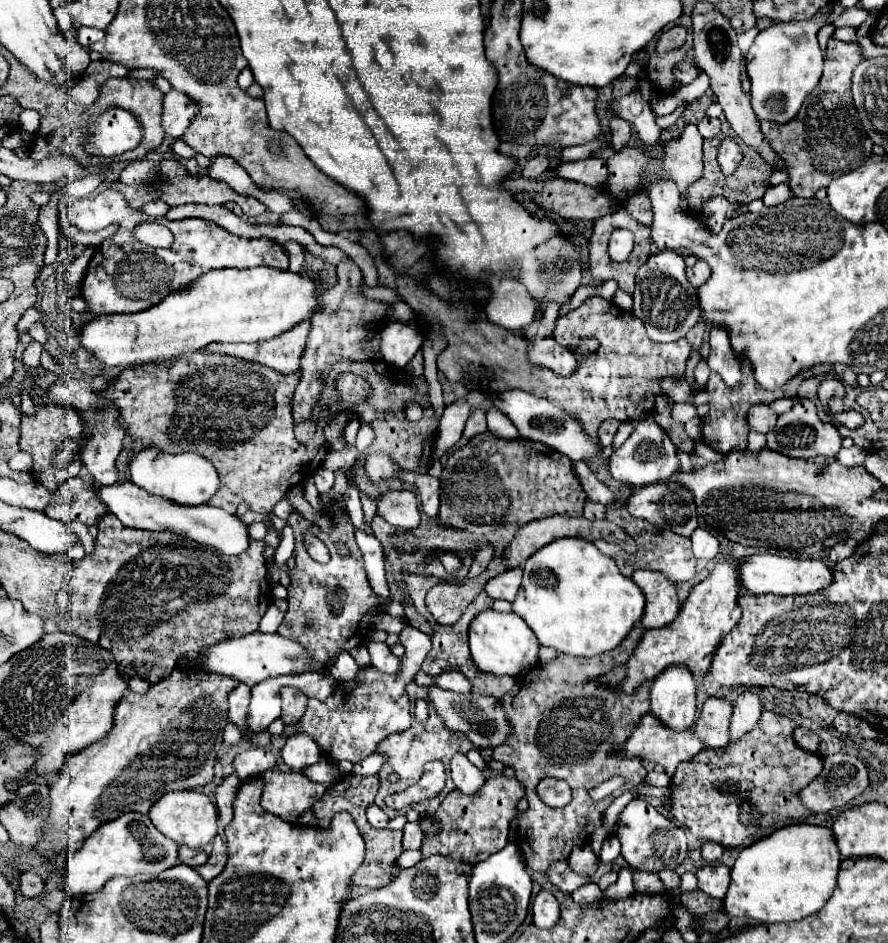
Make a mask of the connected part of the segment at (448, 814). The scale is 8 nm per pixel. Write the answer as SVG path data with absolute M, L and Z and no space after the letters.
M492 775L486 779L486 785L474 795L464 797L458 791L452 791L440 805L440 809L432 815L442 823L442 833L434 839L426 837L422 843L422 855L442 855L450 859L460 859L470 865L490 857L492 853L500 851L508 843L508 827L510 821L516 817L516 805L520 799L524 799L526 791L524 785L516 777L504 777L504 775Z

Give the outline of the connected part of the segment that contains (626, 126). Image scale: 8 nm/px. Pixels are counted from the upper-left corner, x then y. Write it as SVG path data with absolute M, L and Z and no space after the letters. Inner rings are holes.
M614 117L610 121L610 131L612 131L612 149L614 151L620 151L622 147L626 147L630 135L632 135L632 129L630 129L630 123L620 119L620 117Z

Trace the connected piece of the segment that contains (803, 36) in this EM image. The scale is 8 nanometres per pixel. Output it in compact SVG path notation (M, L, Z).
M832 3L810 21L776 23L756 35L744 63L750 79L750 101L758 119L768 119L776 123L786 123L794 119L794 115L802 107L802 101L818 85L822 75L822 51L816 33L824 25L832 23L842 11L844 7Z

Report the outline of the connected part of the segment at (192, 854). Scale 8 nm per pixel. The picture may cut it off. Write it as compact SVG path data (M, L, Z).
M180 847L178 857L180 857L180 861L182 861L182 863L186 863L188 867L204 865L204 863L206 863L206 859L208 859L206 851L202 851L202 849L186 849L186 847Z

